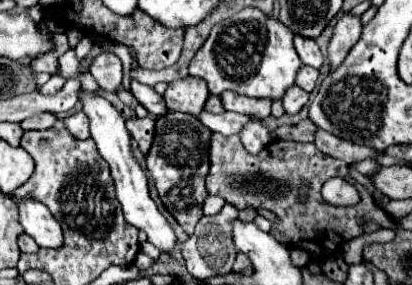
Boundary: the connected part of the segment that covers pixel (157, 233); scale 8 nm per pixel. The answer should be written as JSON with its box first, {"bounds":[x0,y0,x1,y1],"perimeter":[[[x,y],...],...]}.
{"bounds":[78,89,176,253],"perimeter":[[[80,89],[78,99],[82,103],[82,111],[88,115],[90,119],[90,135],[96,141],[98,153],[108,161],[110,171],[112,171],[112,179],[116,185],[116,197],[122,205],[124,217],[130,225],[142,229],[148,235],[148,241],[160,251],[160,253],[172,253],[176,247],[176,233],[170,227],[170,223],[166,221],[166,217],[158,211],[156,203],[152,201],[152,197],[148,195],[148,179],[142,171],[142,167],[138,165],[138,161],[134,159],[132,151],[130,151],[130,133],[126,131],[124,125],[124,117],[114,109],[114,105],[110,101],[106,101],[102,95],[94,93],[94,91],[86,91]]]}

